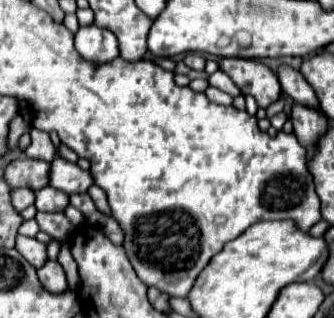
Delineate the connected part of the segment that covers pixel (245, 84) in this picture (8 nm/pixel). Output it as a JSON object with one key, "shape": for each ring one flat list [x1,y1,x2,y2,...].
{"shape":[[219,59,219,69,227,73,233,83,241,89,241,95,253,95,259,107,269,107,279,99,281,87,275,71,253,59]]}

